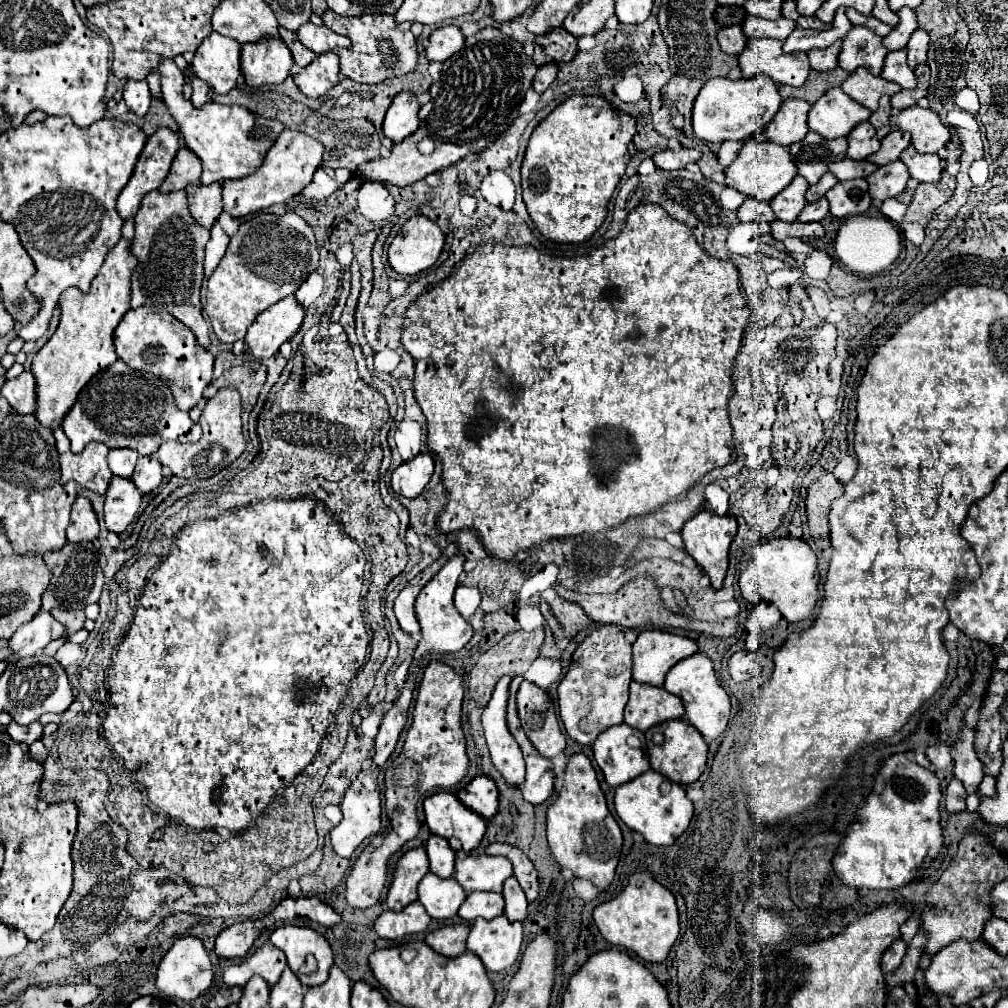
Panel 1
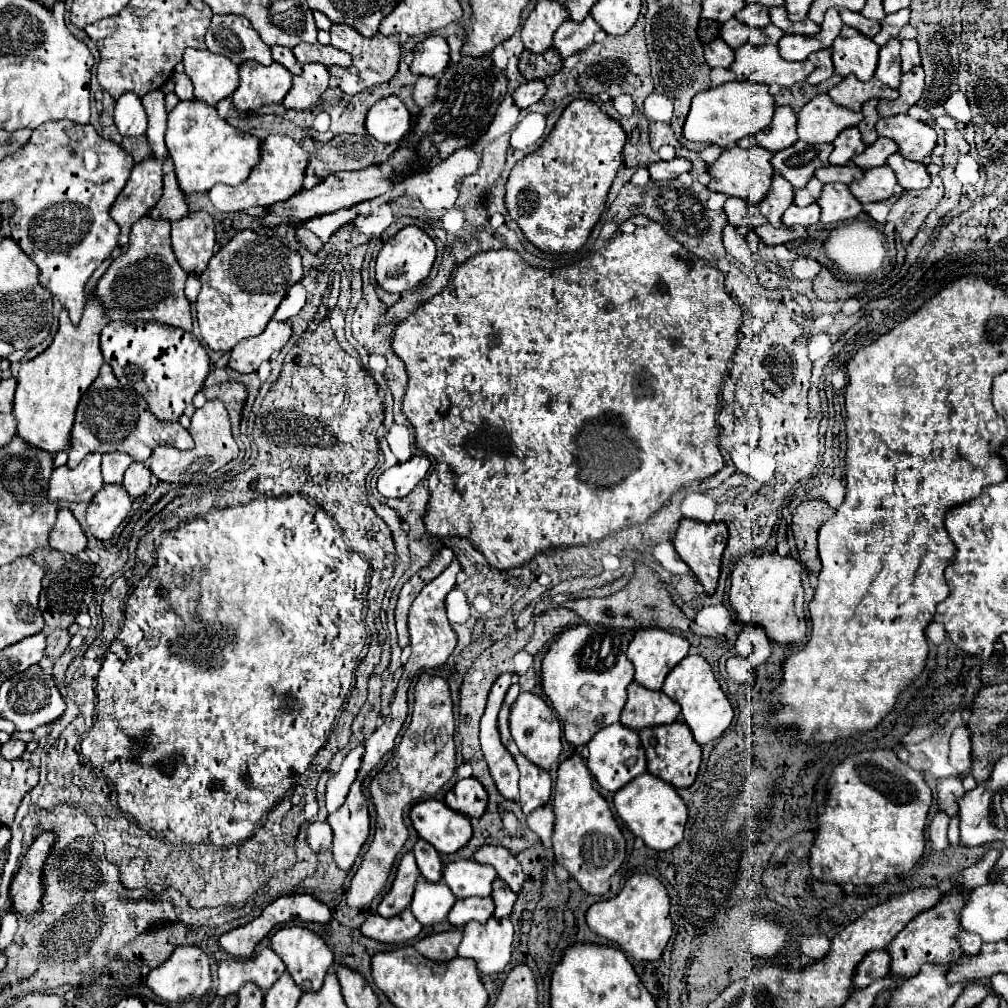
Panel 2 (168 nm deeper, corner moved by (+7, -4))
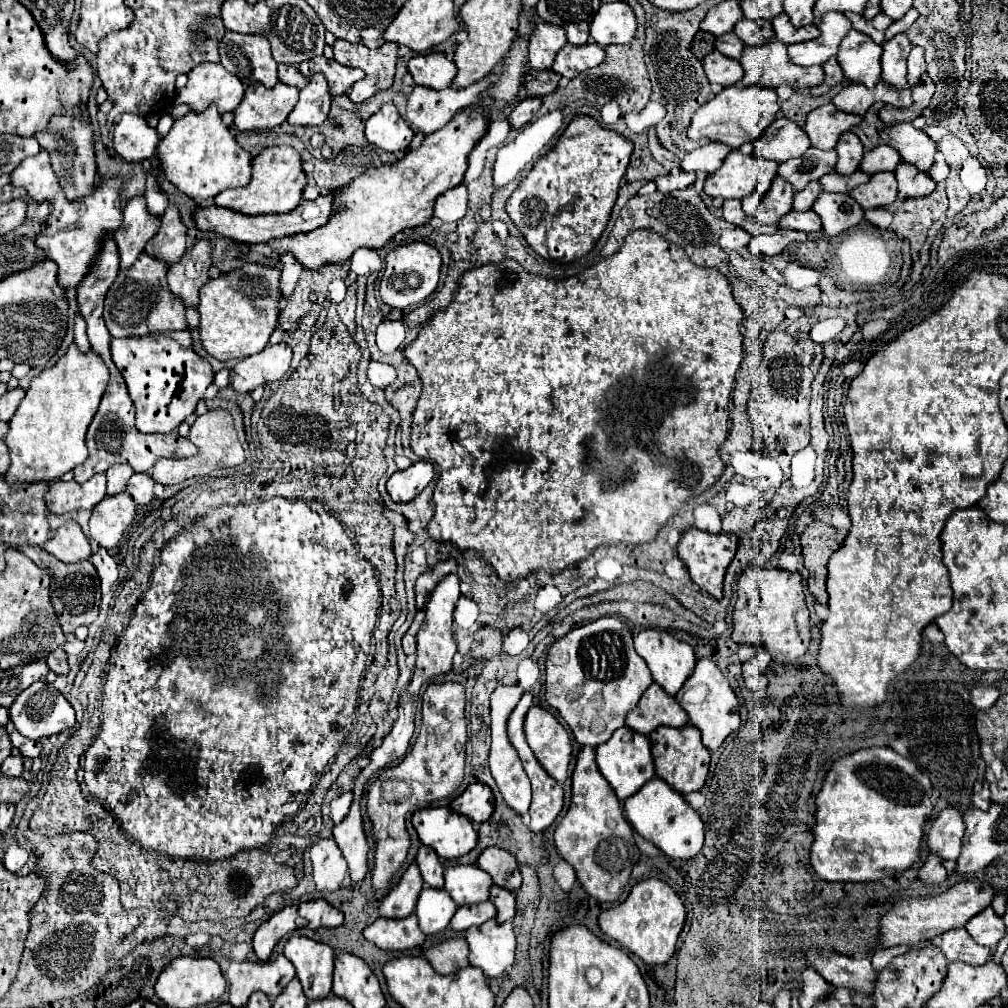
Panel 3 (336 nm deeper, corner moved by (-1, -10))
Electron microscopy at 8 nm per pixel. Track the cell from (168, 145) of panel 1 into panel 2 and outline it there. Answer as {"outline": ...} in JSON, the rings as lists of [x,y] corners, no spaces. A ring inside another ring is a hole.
{"outline":[[[147,158],[141,164],[137,164],[111,208],[111,218],[121,226],[119,244],[123,252],[129,244],[131,226],[143,216],[147,216],[149,210],[153,210],[157,200],[161,198],[163,164],[165,162],[153,158]]]}

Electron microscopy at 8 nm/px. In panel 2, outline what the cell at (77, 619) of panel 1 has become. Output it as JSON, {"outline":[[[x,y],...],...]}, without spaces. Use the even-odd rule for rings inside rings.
{"outline":[[[47,630],[47,648],[45,648],[45,656],[47,658],[59,658],[65,648],[69,646],[71,634],[67,630]]]}

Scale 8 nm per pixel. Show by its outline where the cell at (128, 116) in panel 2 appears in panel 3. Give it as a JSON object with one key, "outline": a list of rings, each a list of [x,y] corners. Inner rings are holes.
{"outline":[[[123,114],[113,132],[117,154],[129,162],[149,160],[155,154],[159,140],[159,132],[139,114]]]}

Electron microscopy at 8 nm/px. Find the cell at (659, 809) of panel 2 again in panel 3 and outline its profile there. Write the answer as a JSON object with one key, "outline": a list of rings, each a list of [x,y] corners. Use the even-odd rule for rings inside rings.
{"outline":[[[651,778],[637,794],[623,802],[623,810],[633,828],[649,842],[653,842],[663,854],[679,860],[693,858],[703,846],[703,822],[689,802],[667,786],[661,778]]]}

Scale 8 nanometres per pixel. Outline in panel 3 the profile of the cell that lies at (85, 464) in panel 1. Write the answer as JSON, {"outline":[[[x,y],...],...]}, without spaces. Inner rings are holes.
{"outline":[[[95,474],[85,484],[77,484],[75,480],[51,482],[49,492],[45,494],[47,508],[55,514],[65,514],[71,510],[93,510],[93,506],[107,496],[105,484],[105,474]]]}

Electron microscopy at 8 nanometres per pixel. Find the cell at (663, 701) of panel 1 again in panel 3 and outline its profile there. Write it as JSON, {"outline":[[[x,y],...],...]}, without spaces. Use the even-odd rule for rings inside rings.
{"outline":[[[651,684],[643,692],[639,704],[627,714],[627,726],[641,734],[649,734],[659,726],[681,728],[687,722],[689,718],[679,702],[673,696],[665,694],[657,684]]]}

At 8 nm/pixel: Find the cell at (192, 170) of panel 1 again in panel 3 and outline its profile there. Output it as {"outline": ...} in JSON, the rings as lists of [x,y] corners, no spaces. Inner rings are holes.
{"outline":[[[171,202],[163,214],[159,232],[147,242],[145,252],[149,256],[161,258],[167,264],[171,264],[177,258],[181,258],[181,254],[185,254],[185,250],[187,250],[187,228],[181,220],[181,212],[179,212],[177,204]]]}

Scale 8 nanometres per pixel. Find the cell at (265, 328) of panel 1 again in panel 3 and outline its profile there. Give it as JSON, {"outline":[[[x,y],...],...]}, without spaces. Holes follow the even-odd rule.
{"outline":[[[285,342],[267,344],[263,352],[239,360],[231,368],[231,386],[237,392],[253,392],[257,386],[279,380],[291,364],[291,346]]]}

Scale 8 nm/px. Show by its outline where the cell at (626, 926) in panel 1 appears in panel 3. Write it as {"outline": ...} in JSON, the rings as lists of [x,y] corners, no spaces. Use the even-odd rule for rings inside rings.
{"outline":[[[647,878],[643,882],[637,882],[625,902],[599,914],[601,932],[617,940],[629,952],[637,954],[645,964],[667,964],[671,960],[683,924],[685,906],[681,898],[667,882],[659,878]]]}

